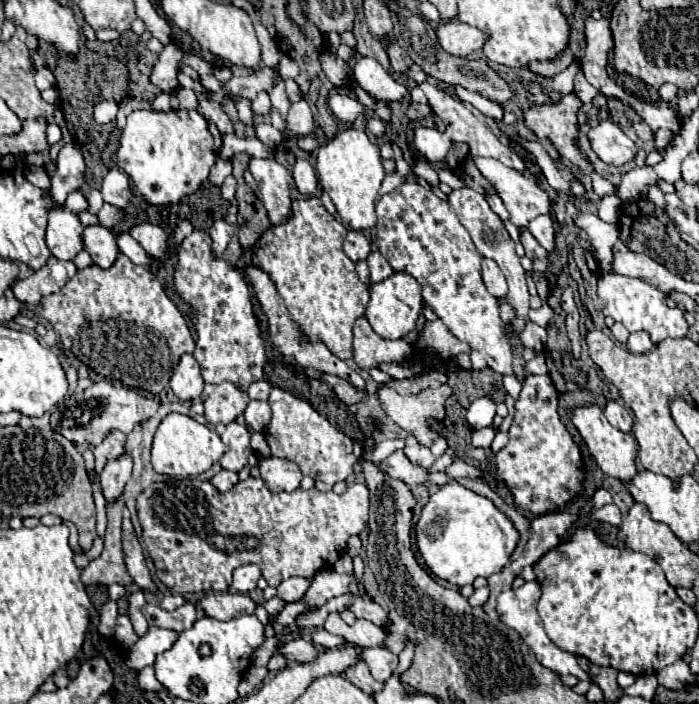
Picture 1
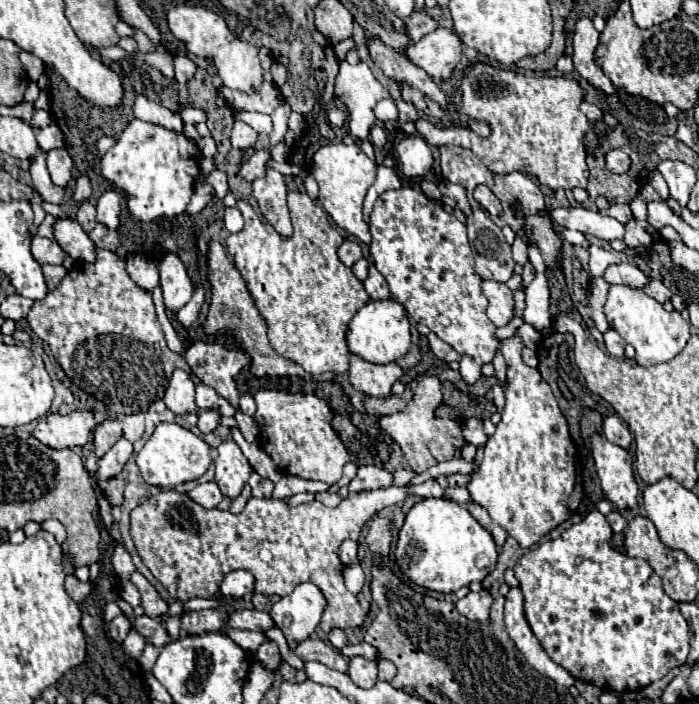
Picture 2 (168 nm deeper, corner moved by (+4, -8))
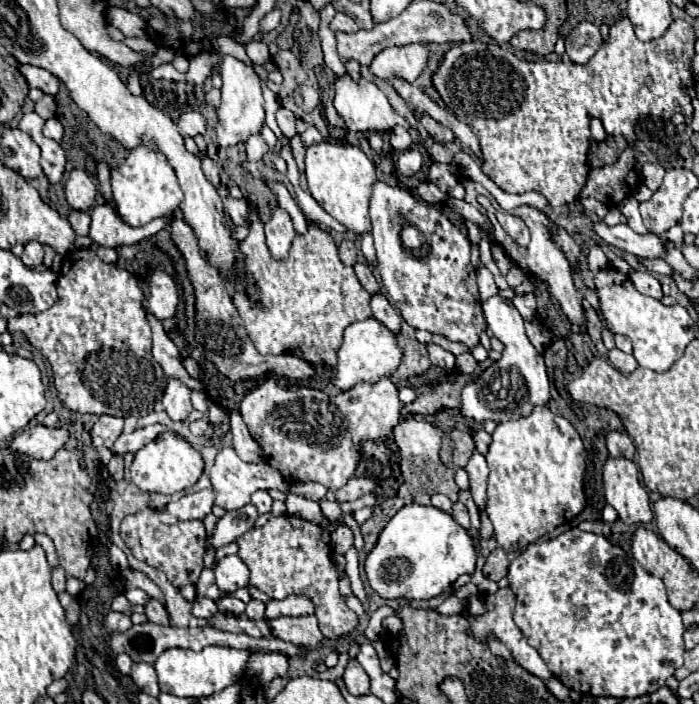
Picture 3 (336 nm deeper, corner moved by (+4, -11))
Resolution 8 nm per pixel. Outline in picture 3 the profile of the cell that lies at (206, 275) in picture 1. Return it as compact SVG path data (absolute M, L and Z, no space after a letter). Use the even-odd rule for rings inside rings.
M155 270L149 276L149 298L147 298L147 312L159 320L171 318L177 312L177 284L169 278L163 270Z

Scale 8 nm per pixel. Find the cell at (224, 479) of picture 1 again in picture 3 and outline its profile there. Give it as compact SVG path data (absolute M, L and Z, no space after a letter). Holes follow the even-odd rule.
M199 490L199 492L185 494L177 502L169 502L163 508L163 512L175 516L181 522L185 522L185 520L203 520L211 512L213 502L215 502L213 490Z

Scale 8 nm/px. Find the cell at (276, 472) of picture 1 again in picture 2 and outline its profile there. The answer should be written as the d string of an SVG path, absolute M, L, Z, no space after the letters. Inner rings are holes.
M261 479L261 483L253 489L253 497L271 497L275 489L275 483L269 479Z

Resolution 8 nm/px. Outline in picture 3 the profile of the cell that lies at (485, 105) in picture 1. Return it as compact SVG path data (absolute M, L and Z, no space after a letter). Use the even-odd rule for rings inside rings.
M409 44L401 48L383 48L369 64L371 74L381 80L403 78L413 82L427 64L425 44Z

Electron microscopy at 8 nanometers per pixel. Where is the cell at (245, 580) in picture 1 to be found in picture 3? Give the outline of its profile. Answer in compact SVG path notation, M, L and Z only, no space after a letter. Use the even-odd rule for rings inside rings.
M237 554L223 556L215 564L215 580L223 594L233 594L249 586L249 568Z

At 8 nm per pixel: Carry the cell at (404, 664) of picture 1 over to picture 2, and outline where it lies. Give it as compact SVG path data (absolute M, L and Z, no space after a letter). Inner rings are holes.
M379 661L379 681L391 681L397 675L397 667L389 661Z

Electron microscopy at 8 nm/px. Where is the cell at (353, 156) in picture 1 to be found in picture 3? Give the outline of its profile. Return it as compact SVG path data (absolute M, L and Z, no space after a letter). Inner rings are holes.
M317 142L307 148L305 178L311 196L317 204L335 220L345 224L353 234L371 232L369 198L375 176L375 164L357 146L337 146L329 142Z

